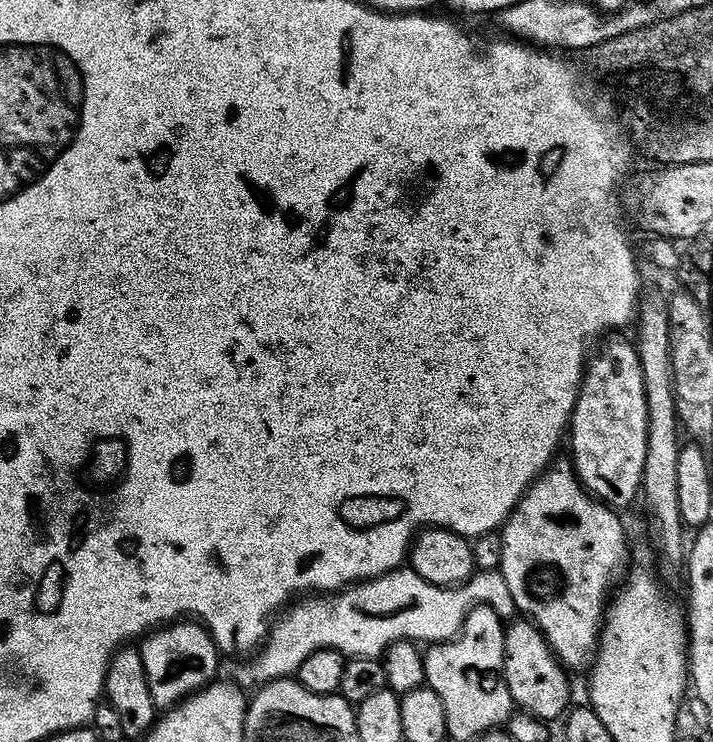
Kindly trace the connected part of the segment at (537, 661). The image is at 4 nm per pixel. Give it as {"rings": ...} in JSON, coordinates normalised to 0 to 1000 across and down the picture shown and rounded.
{"rings":[[[739,833],[724,834],[711,842],[707,854],[707,918],[715,930],[718,947],[757,972],[784,972],[804,947],[802,927],[797,923],[798,907],[780,888],[757,848]]]}

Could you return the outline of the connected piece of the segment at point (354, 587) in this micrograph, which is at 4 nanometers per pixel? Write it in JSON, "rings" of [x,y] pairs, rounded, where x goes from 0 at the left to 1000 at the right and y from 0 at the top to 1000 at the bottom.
{"rings":[[[575,763],[553,765],[520,782],[491,787],[470,801],[438,801],[408,813],[377,845],[367,872],[352,885],[353,895],[344,898],[334,916],[342,925],[363,925],[377,916],[408,912],[449,873],[467,873],[488,887],[527,887],[560,863],[631,863],[644,852],[656,823],[673,814],[684,814],[703,833],[719,829],[715,794],[701,770],[673,768],[654,787],[616,792],[597,784]]]}

